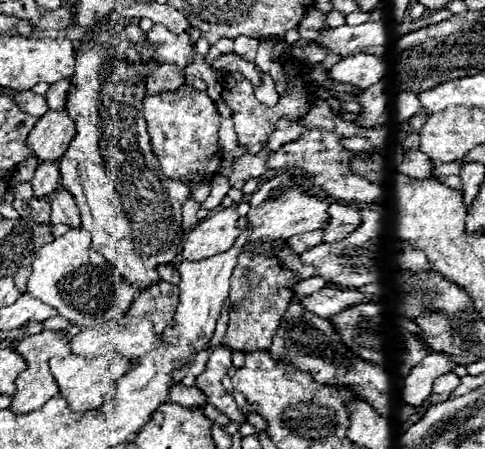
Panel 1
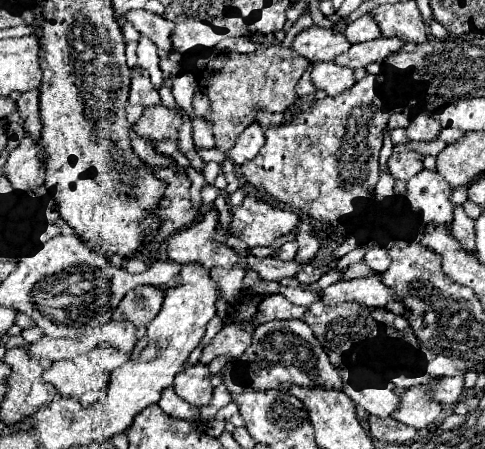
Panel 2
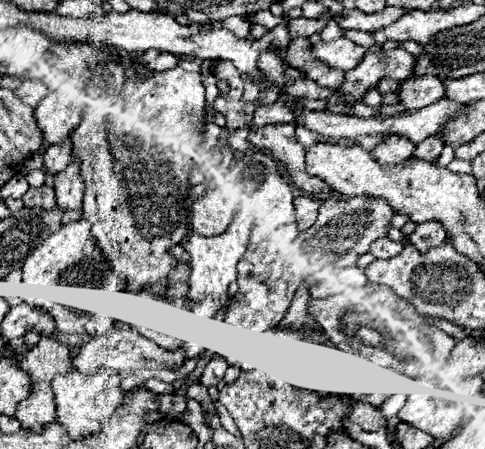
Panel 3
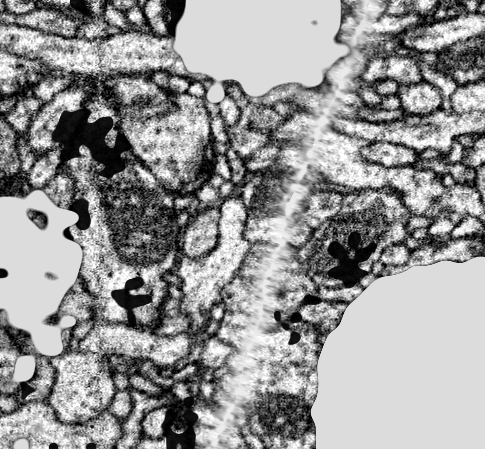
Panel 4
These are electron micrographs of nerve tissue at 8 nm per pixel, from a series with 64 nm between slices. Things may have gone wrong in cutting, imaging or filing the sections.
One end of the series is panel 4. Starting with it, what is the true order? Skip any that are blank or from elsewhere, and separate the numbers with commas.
4, 3, 1, 2

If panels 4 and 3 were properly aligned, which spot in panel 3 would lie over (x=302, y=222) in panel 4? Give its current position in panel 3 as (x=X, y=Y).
(x=292, y=220)

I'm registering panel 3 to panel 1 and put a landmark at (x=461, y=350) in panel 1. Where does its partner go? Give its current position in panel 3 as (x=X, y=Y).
(x=477, y=348)

